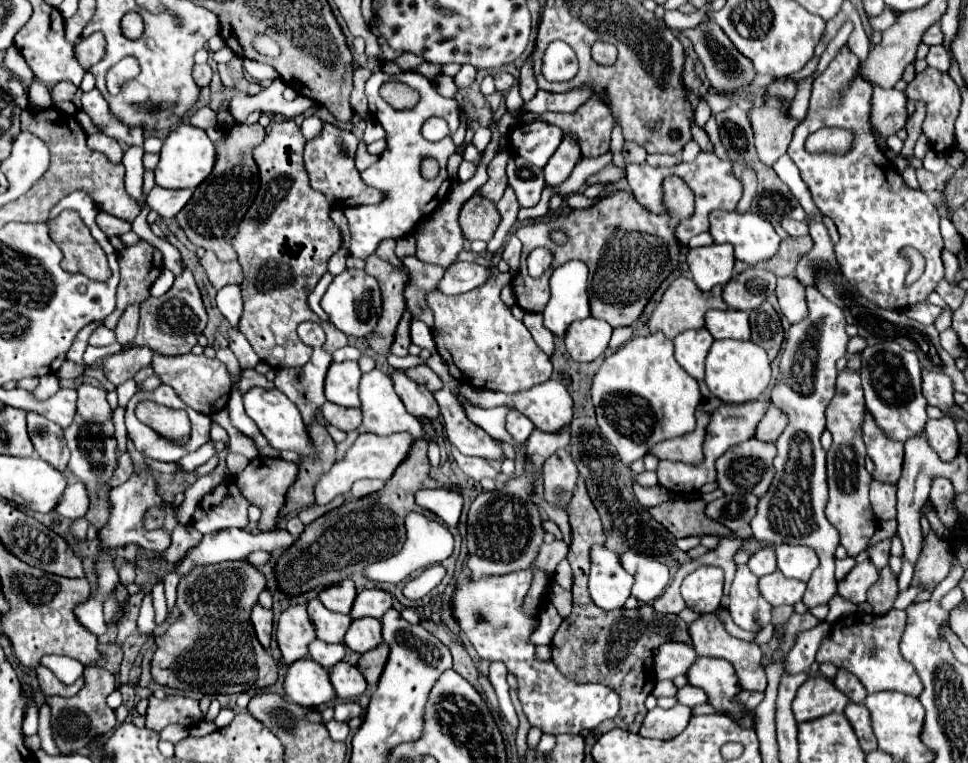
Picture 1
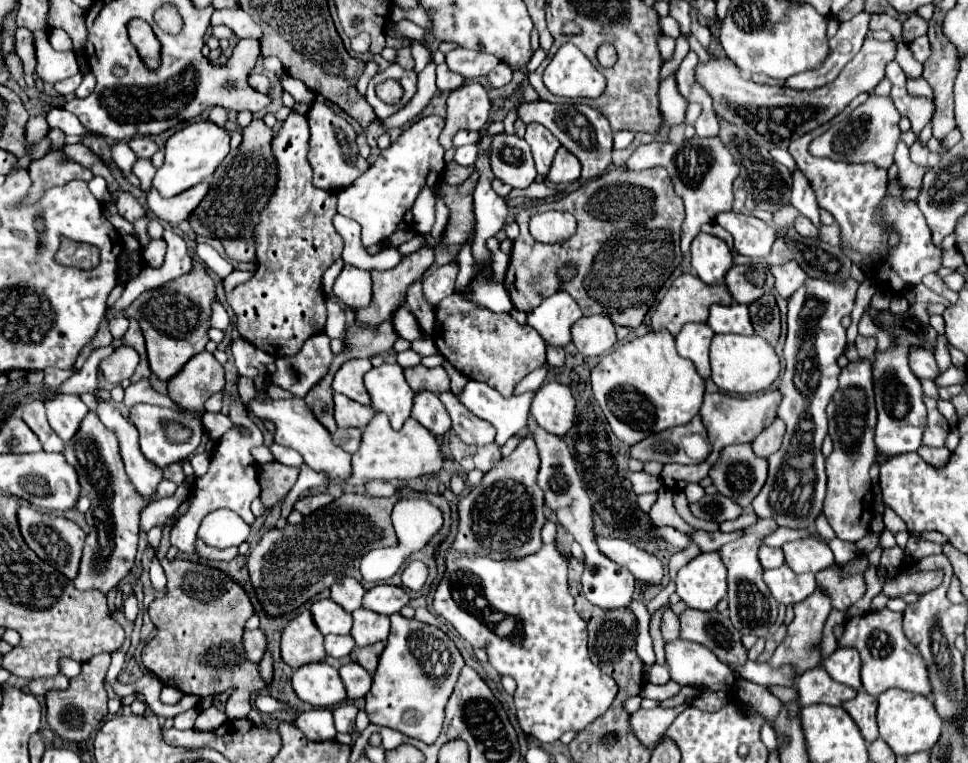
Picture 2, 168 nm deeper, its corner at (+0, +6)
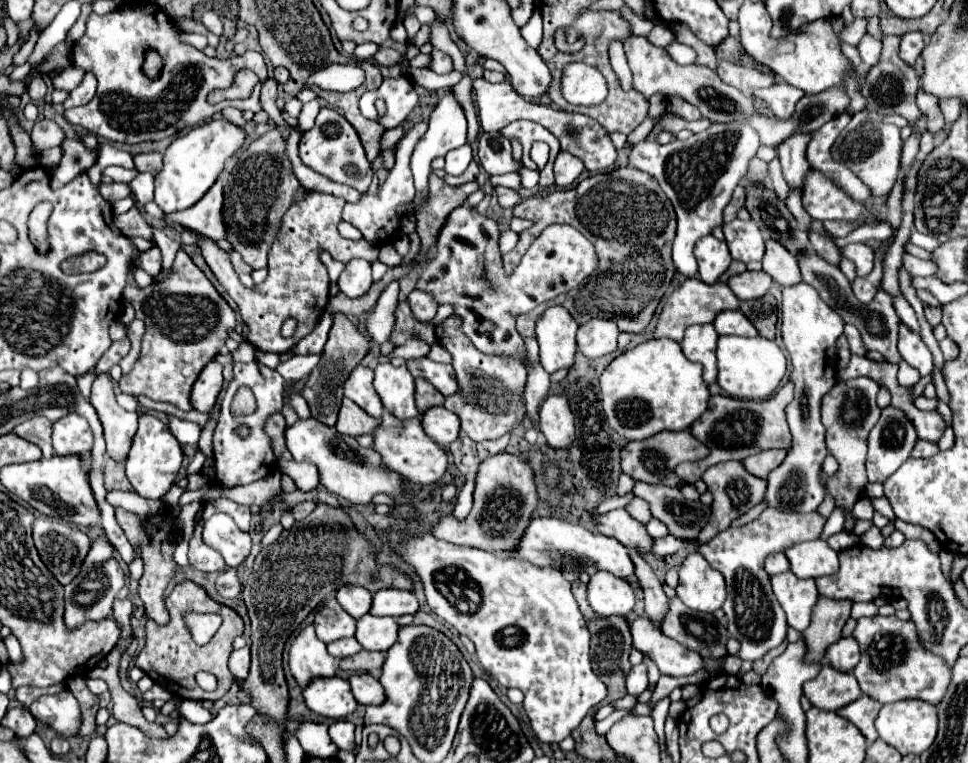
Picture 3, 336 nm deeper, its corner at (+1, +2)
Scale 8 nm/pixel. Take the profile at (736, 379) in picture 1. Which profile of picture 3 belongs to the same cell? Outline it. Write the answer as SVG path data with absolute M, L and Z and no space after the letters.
M720 336L718 338L718 384L734 398L764 400L774 394L786 374L786 358L774 340L754 336Z

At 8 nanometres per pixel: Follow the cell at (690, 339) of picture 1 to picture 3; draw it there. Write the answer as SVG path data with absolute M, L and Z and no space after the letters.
M712 324L690 326L682 340L682 352L690 362L700 362L704 366L704 382L712 384L718 376L716 366L716 342L718 334Z

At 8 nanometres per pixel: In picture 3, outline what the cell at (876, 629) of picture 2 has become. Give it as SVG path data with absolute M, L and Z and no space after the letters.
M896 616L860 618L852 636L860 644L862 652L862 658L854 668L854 676L864 694L880 704L916 698L936 706L944 698L952 680L952 670L942 656L922 646L914 622L902 622Z

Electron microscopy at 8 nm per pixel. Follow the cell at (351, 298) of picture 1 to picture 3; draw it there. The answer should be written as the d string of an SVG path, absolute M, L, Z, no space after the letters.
M362 258L350 260L344 268L344 272L340 274L338 286L350 298L358 298L358 296L366 294L366 290L372 286L372 266L370 266L370 262L362 260Z

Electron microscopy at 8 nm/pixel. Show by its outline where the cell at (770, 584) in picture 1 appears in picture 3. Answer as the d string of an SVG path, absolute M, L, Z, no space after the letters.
M782 572L772 576L772 588L774 594L782 606L782 610L788 616L788 624L804 632L810 626L810 616L812 608L818 600L818 590L814 580L802 580L794 572Z

